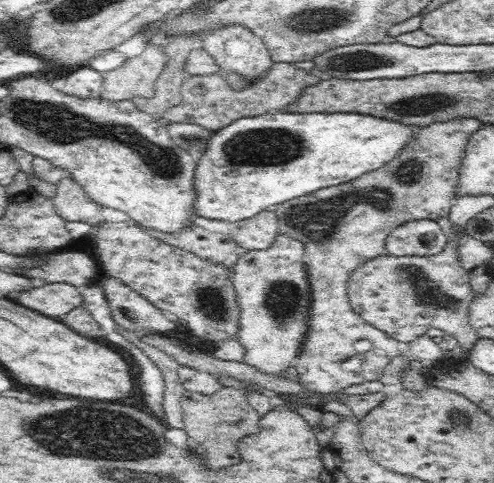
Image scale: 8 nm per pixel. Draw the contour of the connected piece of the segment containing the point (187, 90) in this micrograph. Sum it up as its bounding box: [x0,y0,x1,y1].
[161,63,327,132]

